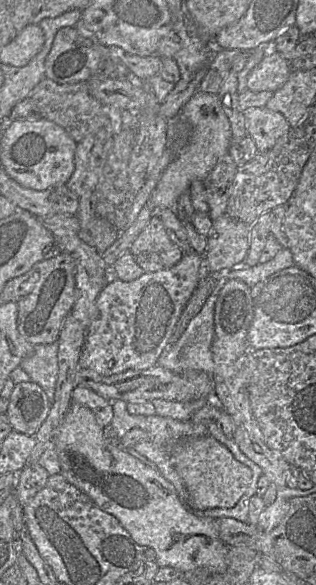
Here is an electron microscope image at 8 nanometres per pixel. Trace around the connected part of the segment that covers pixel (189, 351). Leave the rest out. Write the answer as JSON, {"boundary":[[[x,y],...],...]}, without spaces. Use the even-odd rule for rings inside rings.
{"boundary":[[[217,293],[209,296],[200,312],[188,323],[177,343],[168,343],[157,361],[157,366],[178,374],[205,372],[213,377],[215,363],[211,348],[217,298]]]}

